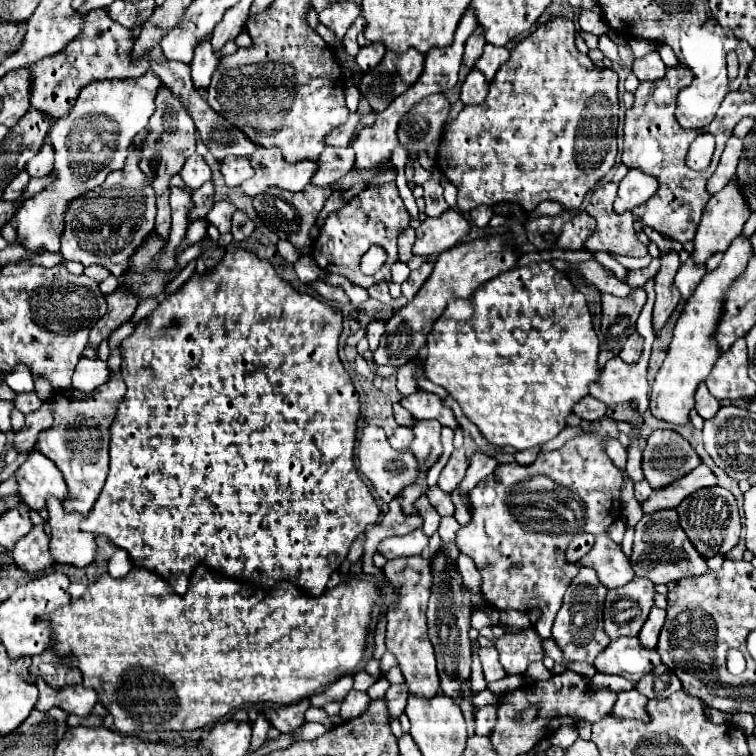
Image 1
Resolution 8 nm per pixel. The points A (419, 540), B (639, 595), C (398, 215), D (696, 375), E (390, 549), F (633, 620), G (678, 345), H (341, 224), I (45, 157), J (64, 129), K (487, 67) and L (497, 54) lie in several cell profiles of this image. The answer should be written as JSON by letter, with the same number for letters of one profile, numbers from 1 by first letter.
{"A":1,"B":2,"C":3,"D":4,"E":1,"F":2,"G":4,"H":3,"I":5,"J":6,"K":7,"L":7}

